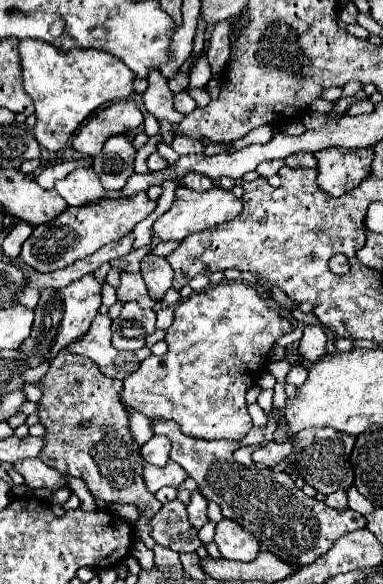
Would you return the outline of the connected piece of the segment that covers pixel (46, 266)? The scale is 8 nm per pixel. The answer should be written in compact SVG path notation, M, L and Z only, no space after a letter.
M146 192L136 194L130 200L102 200L100 204L86 204L86 206L70 206L62 214L58 214L54 220L34 226L30 238L22 244L20 258L26 266L30 266L36 272L54 272L60 268L66 268L80 260L82 256L88 256L102 248L108 242L120 240L128 232L134 230L134 226L144 220L152 210L156 208L156 202L148 200Z

